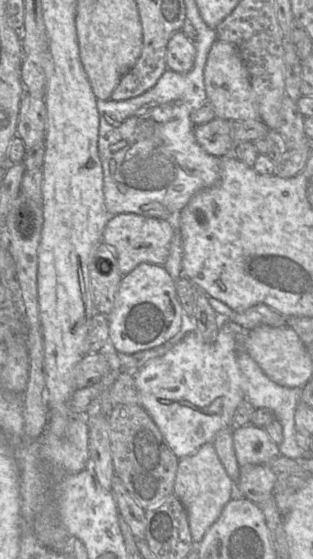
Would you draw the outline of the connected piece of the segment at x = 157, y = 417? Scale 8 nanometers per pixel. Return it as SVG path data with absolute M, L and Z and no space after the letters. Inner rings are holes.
M229 320L219 329L217 338L212 343L205 342L203 340L201 333L198 331L198 329L196 332L189 332L181 340L175 343L165 354L148 361L138 371L133 371L135 384L139 393L142 406L147 411L147 413L149 414L151 419L154 421L154 423L157 425L162 436L168 443L170 449L172 450L172 452L175 454L175 456L178 459L181 459L196 453L198 449L206 443L213 443L215 440L216 434L221 429L234 428L233 417L234 417L236 408L240 404L240 402L242 402L243 400L246 400L245 394L243 391L243 379L242 379L239 365L236 360L236 333L238 332L238 329L241 329L241 327L238 328L237 324ZM160 399L170 400L172 401L172 403L170 405L164 405L160 402ZM181 401L189 401L195 407L193 408L193 407L183 406L181 405L181 403L179 403Z

